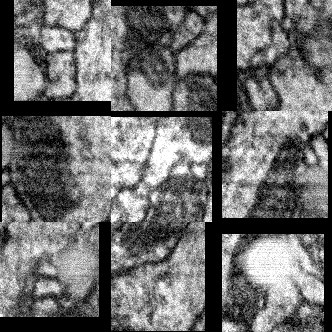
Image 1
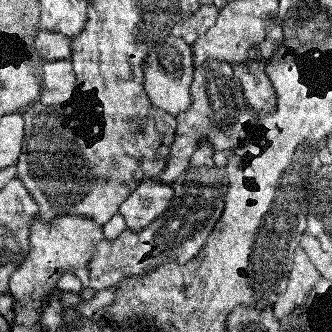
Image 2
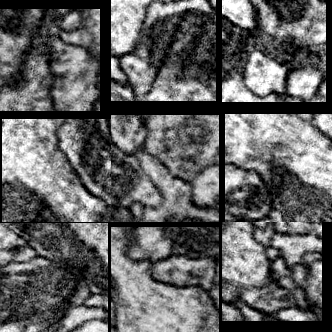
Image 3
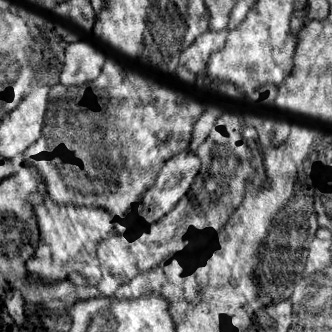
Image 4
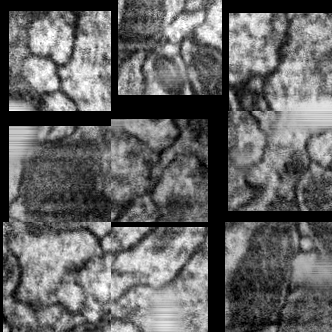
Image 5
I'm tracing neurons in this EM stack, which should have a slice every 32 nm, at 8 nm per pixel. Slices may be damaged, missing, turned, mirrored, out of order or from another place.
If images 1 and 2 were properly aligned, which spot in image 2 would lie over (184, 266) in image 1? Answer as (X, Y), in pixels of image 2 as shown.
(213, 263)

